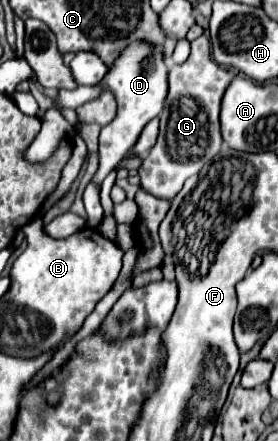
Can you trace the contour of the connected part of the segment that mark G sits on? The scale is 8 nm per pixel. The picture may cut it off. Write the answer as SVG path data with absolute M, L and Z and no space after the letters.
M205 35L191 41L191 55L185 63L173 65L169 69L169 93L161 113L161 131L155 147L143 157L139 167L141 187L159 199L173 199L183 183L197 175L201 167L211 161L221 145L219 129L219 105L227 85L233 81L235 73L225 69L211 59L211 45Z

